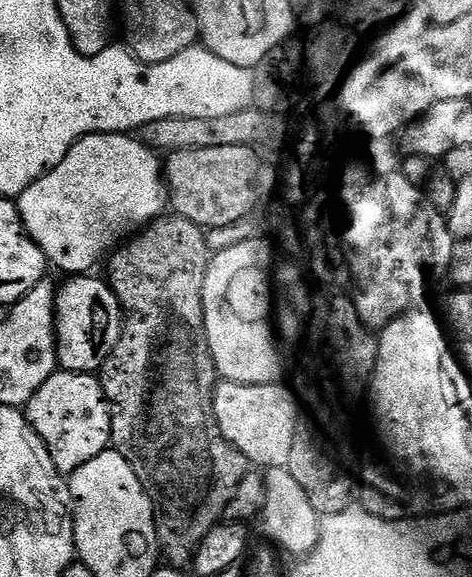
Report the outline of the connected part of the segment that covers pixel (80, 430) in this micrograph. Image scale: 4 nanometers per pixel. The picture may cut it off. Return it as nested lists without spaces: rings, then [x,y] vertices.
[[[63,369],[57,372],[57,375],[56,372],[49,374],[44,384],[33,393],[23,408],[22,415],[38,443],[40,438],[39,446],[42,451],[44,446],[43,454],[46,459],[48,454],[47,462],[51,470],[57,476],[60,474],[61,477],[67,477],[86,465],[86,461],[97,458],[103,452],[100,450],[106,447],[106,435],[105,432],[104,435],[100,432],[100,427],[96,424],[98,387],[93,376],[91,379],[91,374]]]

